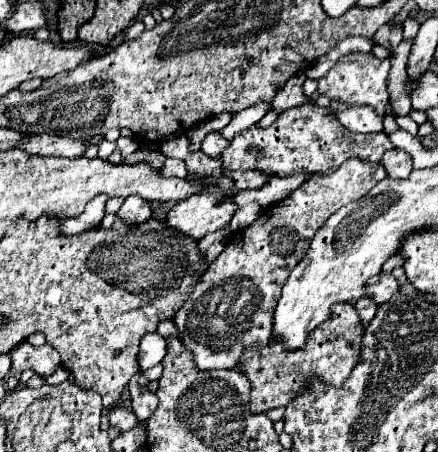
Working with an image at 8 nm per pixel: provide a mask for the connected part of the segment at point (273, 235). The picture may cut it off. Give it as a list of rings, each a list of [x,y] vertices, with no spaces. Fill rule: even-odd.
[[[347,159],[335,173],[325,177],[313,175],[289,197],[267,207],[249,227],[231,233],[221,255],[199,275],[193,293],[183,307],[179,307],[179,315],[175,313],[173,317],[181,343],[195,355],[199,369],[237,369],[247,347],[271,339],[279,291],[295,263],[307,253],[315,231],[319,231],[335,211],[367,195],[369,189],[385,177],[387,173],[381,163]]]

